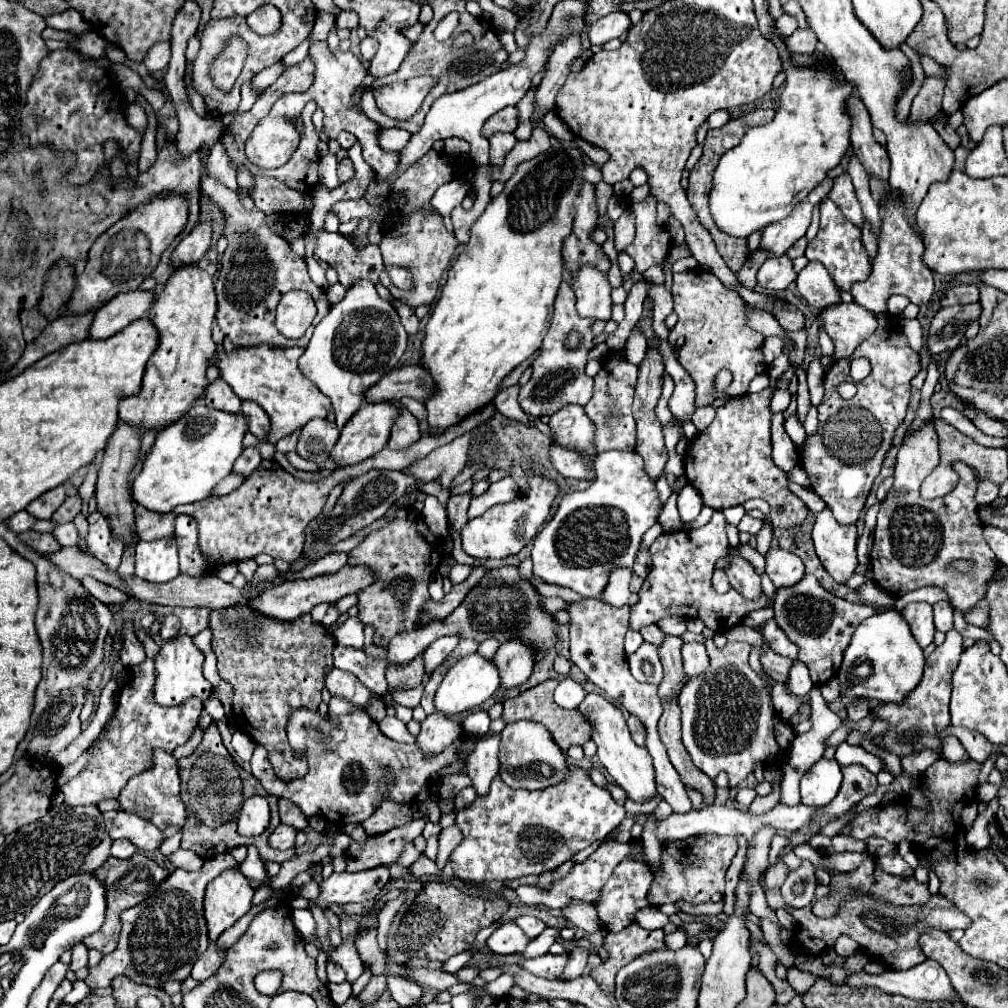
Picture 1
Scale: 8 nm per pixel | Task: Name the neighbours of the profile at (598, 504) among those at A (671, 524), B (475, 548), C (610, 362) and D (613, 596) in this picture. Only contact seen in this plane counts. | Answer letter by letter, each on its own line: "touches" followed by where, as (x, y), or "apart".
A: touches (659, 513)
B: touches (540, 527)
C: touches (615, 449)
D: touches (609, 574)

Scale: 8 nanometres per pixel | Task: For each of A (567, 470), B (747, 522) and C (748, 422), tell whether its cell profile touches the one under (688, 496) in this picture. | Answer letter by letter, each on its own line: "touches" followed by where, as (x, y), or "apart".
A: apart
B: apart
C: touches (697, 491)

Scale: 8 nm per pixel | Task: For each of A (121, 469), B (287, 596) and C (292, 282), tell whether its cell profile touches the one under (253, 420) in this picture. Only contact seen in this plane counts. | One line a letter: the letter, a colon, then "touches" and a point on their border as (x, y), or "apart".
A: apart
B: apart
C: apart

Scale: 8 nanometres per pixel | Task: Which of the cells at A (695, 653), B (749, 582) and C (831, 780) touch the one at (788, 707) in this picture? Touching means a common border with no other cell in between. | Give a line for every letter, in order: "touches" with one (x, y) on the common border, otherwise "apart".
A: apart
B: apart
C: apart

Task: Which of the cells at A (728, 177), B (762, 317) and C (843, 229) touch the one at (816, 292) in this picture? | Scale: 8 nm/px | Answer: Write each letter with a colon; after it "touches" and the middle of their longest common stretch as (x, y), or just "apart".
A: apart
B: apart
C: touches (828, 272)

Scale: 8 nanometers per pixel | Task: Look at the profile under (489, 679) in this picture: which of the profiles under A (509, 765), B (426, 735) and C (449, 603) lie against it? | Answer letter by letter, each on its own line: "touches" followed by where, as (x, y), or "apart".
A: apart
B: touches (444, 715)
C: apart

